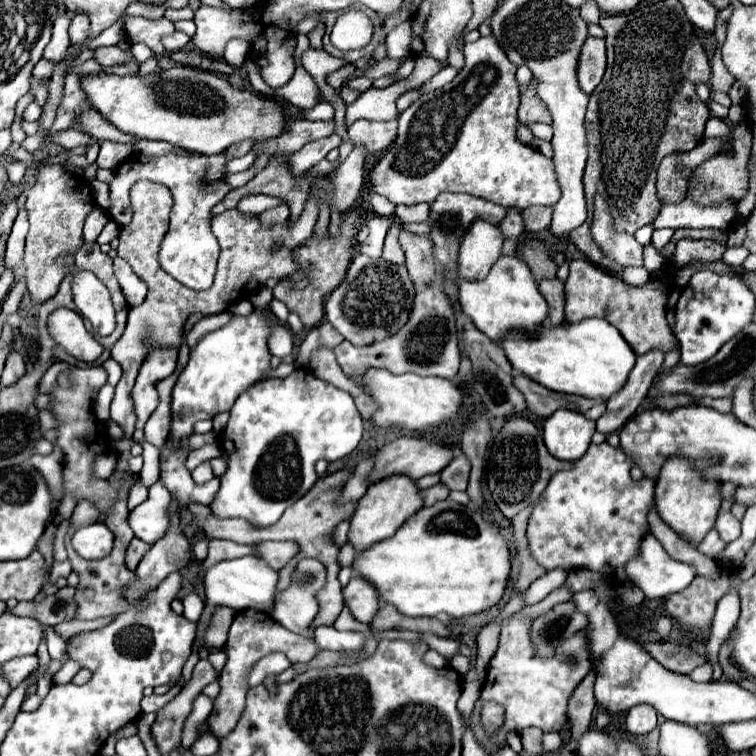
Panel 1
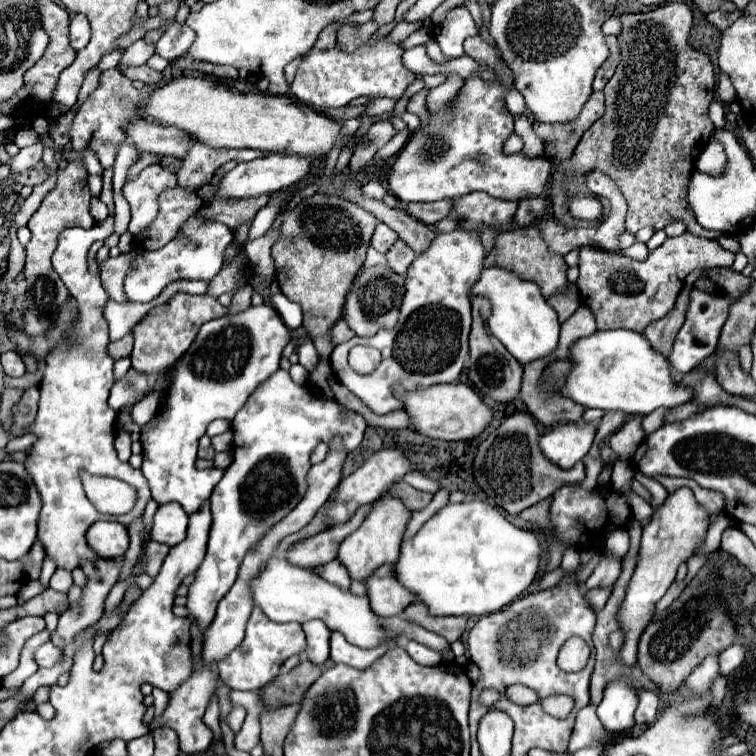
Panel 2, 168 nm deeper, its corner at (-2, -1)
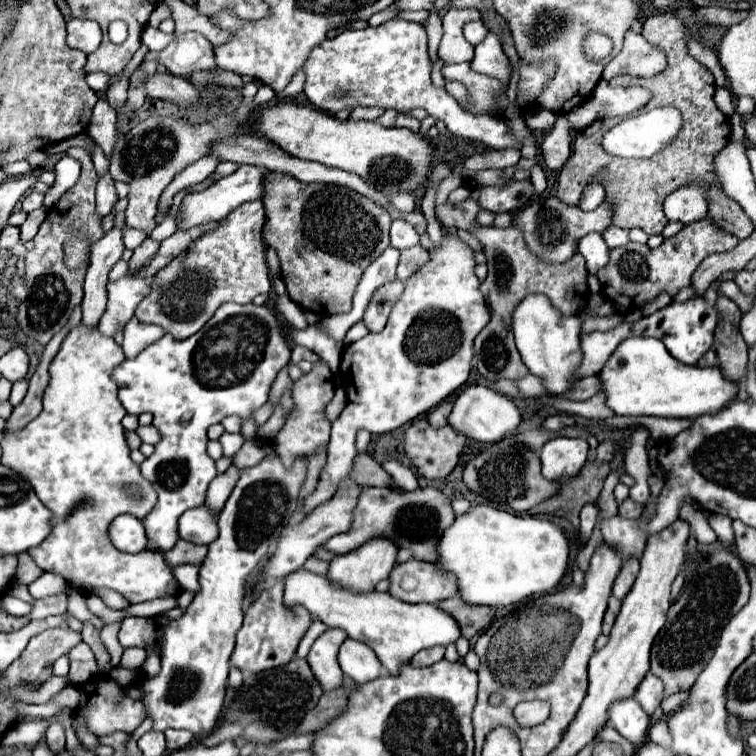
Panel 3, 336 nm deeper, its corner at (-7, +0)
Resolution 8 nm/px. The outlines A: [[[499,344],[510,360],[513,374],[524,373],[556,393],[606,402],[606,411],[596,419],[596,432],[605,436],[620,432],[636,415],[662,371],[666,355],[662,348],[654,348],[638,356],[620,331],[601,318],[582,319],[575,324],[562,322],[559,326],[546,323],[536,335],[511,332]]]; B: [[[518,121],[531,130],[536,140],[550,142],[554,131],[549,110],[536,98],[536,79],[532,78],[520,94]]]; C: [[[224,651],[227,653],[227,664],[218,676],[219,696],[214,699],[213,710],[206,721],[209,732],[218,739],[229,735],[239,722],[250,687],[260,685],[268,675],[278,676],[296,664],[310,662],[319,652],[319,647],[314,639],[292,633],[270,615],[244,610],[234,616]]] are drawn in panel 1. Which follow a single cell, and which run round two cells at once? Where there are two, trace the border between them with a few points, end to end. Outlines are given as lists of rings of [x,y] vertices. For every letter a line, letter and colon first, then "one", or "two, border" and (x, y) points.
A: two, border (637, 355), (626, 383), (620, 391), (615, 393), (606, 402)
B: two, border (524, 124), (529, 121), (539, 121), (551, 125)
C: two, border (292, 665), (282, 652), (270, 652), (263, 656), (249, 671), (247, 683), (250, 686)

